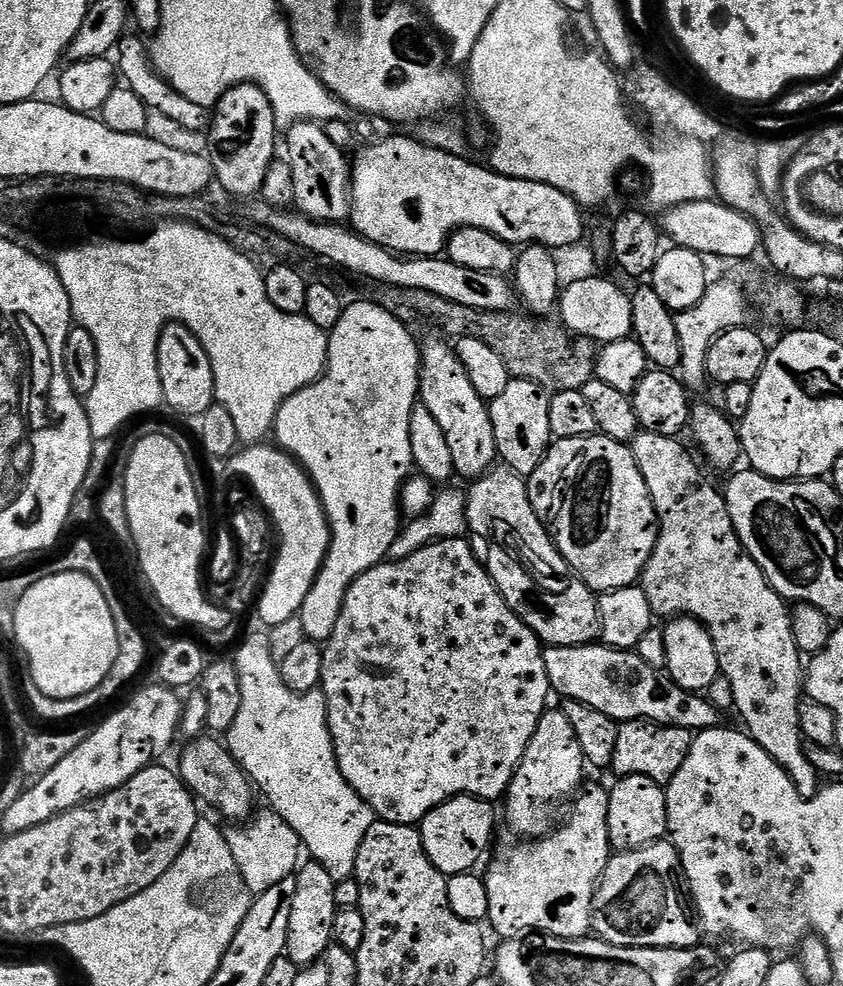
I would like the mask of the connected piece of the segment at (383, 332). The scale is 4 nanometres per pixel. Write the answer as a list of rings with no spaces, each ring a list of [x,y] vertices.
[[[364,298],[357,304],[349,303],[345,307],[342,318],[338,318],[338,326],[334,326],[328,333],[328,364],[324,367],[324,373],[319,380],[315,380],[310,386],[298,390],[276,411],[276,422],[274,425],[275,443],[283,451],[287,452],[312,480],[316,487],[316,492],[320,496],[320,501],[324,507],[324,514],[328,517],[328,531],[330,539],[328,542],[328,557],[324,559],[324,565],[320,568],[320,573],[316,575],[316,580],[310,586],[310,594],[302,602],[298,613],[300,628],[305,637],[317,642],[327,642],[334,634],[334,626],[338,626],[338,614],[342,610],[342,602],[350,590],[352,583],[366,570],[374,566],[385,563],[388,560],[390,546],[394,546],[394,538],[398,538],[402,527],[402,509],[400,506],[400,489],[404,487],[404,481],[409,479],[414,472],[414,461],[412,458],[412,439],[410,438],[410,422],[412,421],[412,410],[417,407],[420,395],[420,350],[421,345],[416,344],[412,337],[412,332],[408,329],[409,325],[403,320],[399,320],[392,314],[388,314],[382,306],[372,303],[371,299]]]

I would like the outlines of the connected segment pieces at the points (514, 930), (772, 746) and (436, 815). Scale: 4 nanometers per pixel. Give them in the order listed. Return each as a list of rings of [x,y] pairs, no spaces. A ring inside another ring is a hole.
[[[587,788],[575,797],[576,813],[556,833],[553,831],[531,842],[520,842],[516,849],[506,849],[486,871],[484,885],[490,894],[487,923],[492,924],[500,938],[516,938],[533,932],[567,940],[582,940],[592,932],[592,899],[614,849],[608,837],[609,789]]]
[[[643,430],[637,432],[630,442],[634,462],[638,462],[638,470],[642,470],[646,490],[650,490],[656,511],[656,545],[642,577],[646,602],[650,602],[653,617],[691,616],[706,629],[710,638],[714,638],[714,654],[718,654],[720,675],[730,682],[730,690],[734,690],[735,715],[744,719],[743,727],[752,740],[758,742],[758,746],[762,746],[762,750],[766,750],[766,754],[770,754],[782,770],[786,770],[790,782],[794,782],[794,790],[809,800],[820,792],[822,777],[803,754],[805,739],[800,729],[802,653],[794,642],[789,601],[774,591],[754,558],[750,558],[734,530],[723,491],[719,487],[716,489],[700,473],[695,458],[680,442],[674,436]]]
[[[455,796],[426,814],[418,825],[422,846],[430,862],[444,876],[457,876],[473,871],[484,851],[492,844],[492,831],[496,828],[493,805],[477,796]]]

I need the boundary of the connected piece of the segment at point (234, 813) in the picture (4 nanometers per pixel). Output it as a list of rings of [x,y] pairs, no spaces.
[[[200,738],[189,743],[192,745],[180,756],[178,775],[197,801],[204,803],[205,800],[210,807],[217,808],[228,819],[228,822],[247,821],[254,812],[254,807],[252,808],[254,785],[227,747],[216,740],[219,739]]]

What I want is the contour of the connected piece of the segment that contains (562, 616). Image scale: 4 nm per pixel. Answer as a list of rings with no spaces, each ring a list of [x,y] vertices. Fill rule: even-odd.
[[[503,466],[493,467],[491,472],[487,472],[482,479],[475,481],[467,489],[468,493],[468,532],[471,535],[481,536],[484,540],[489,540],[492,545],[488,548],[488,560],[486,556],[486,567],[488,575],[492,577],[492,581],[496,584],[496,589],[502,594],[502,598],[510,606],[510,610],[514,614],[518,614],[518,618],[524,623],[530,631],[535,634],[545,645],[557,648],[558,646],[574,646],[575,644],[590,644],[600,636],[600,609],[598,607],[597,597],[594,595],[593,589],[589,588],[579,576],[573,572],[571,566],[564,560],[564,556],[556,549],[556,542],[551,531],[548,532],[545,521],[538,518],[538,514],[534,510],[534,506],[528,497],[528,486],[525,477],[519,476],[513,472],[511,468]]]

